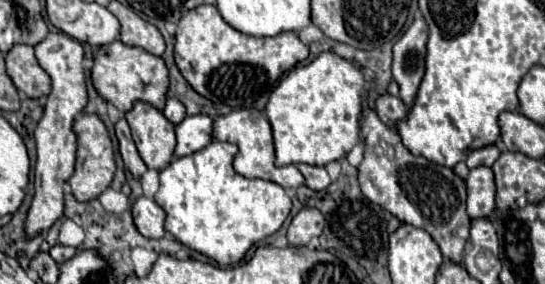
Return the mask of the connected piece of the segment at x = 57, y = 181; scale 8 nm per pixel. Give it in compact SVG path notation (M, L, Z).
M49 31L47 37L35 45L35 57L39 65L47 71L53 81L53 89L45 103L45 113L35 129L37 141L37 165L35 165L35 197L25 221L25 235L29 239L37 237L39 233L47 233L59 217L63 217L65 199L63 199L63 185L73 175L75 165L75 135L73 135L73 119L81 113L87 103L87 89L85 89L85 73L81 67L83 61L83 47L77 39Z

